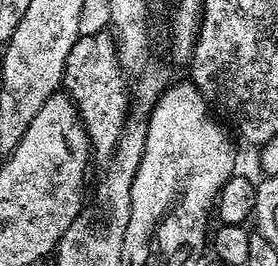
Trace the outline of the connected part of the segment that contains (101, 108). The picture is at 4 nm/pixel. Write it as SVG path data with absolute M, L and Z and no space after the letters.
M109 31L78 37L64 66L62 88L74 101L95 161L109 160L116 150L116 142L120 142L120 130L128 111L128 88L126 92L126 80L122 76L126 77L118 61L118 47Z

